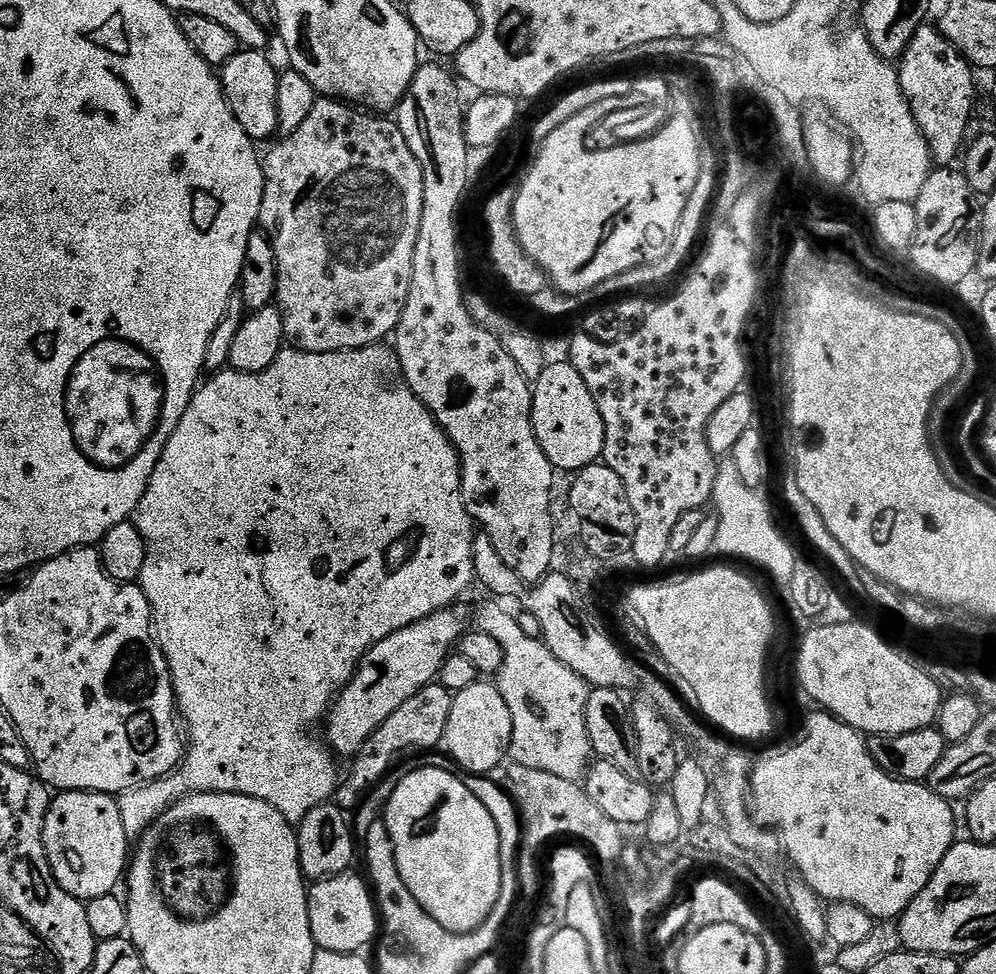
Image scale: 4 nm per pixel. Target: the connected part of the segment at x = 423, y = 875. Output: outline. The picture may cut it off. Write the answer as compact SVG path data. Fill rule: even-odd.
M416 766L410 774L406 774L406 778L402 778L401 782L398 783L398 788L394 790L394 794L390 795L389 804L386 806L383 815L383 821L386 830L390 830L390 838L394 842L398 874L402 874L402 882L406 882L406 890L410 890L410 894L414 894L418 906L422 906L422 910L426 910L426 914L430 914L430 918L434 918L434 922L446 926L446 930L451 932L473 932L484 924L484 919L494 910L494 906L500 897L500 887L502 886L500 839L498 838L498 826L494 826L494 818L490 818L490 812L486 806L466 788L463 779L459 775L456 777L456 775L455 771L433 768L431 766L425 766L425 768Z

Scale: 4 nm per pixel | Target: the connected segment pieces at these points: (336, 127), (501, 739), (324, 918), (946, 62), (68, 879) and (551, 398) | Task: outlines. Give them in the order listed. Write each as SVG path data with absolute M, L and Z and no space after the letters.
M317 98L314 102L314 110L310 110L310 114L304 119L302 126L298 126L298 130L294 130L294 134L283 137L279 142L281 144L273 143L271 145L273 148L269 150L268 157L265 155L262 160L264 166L264 193L262 194L262 206L260 207L258 224L264 235L271 240L272 249L274 250L274 258L276 259L276 299L274 306L280 312L285 337L302 352L342 352L350 348L365 348L371 344L387 341L396 331L398 322L402 318L402 310L406 306L406 298L410 294L410 282L412 281L412 271L414 270L414 246L418 242L418 234L422 226L424 183L422 182L422 166L418 166L418 158L414 158L406 138L402 138L402 130L397 126L395 119L385 118L380 114L369 114L359 107L349 106L347 103L331 98Z
M477 682L453 695L450 722L446 722L443 747L460 768L465 768L465 773L492 774L500 763L505 763L511 741L510 706L506 706L506 698L502 698L495 683Z
M355 871L343 872L340 876L331 876L325 880L317 880L308 888L308 913L310 914L310 930L317 949L322 951L338 951L344 953L363 953L368 943L378 936L378 909L370 884L363 875L355 876Z
M923 26L909 42L899 61L898 71L904 97L912 107L918 130L926 138L933 161L940 166L951 165L952 159L961 155L969 135L968 123L972 120L972 103L976 100L972 65L940 33L939 27Z
M60 792L57 797L44 819L44 849L54 878L62 890L85 902L113 895L130 863L130 837L122 826L117 797L107 792Z
M571 362L563 363L549 363L534 381L532 425L538 446L542 446L553 469L575 474L603 457L604 423L594 398L590 398L590 390L586 390L586 382L582 382L582 374L574 370Z

